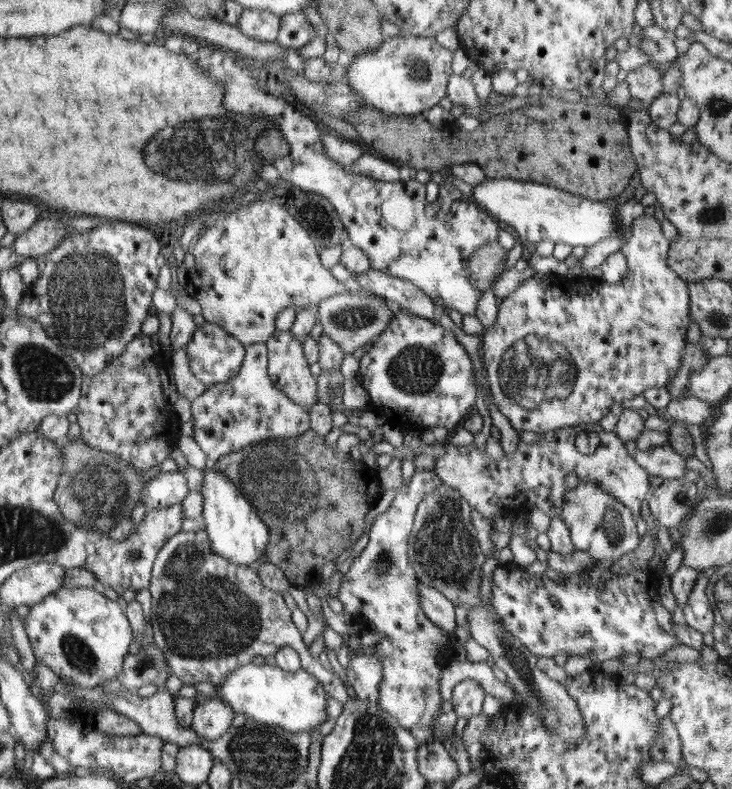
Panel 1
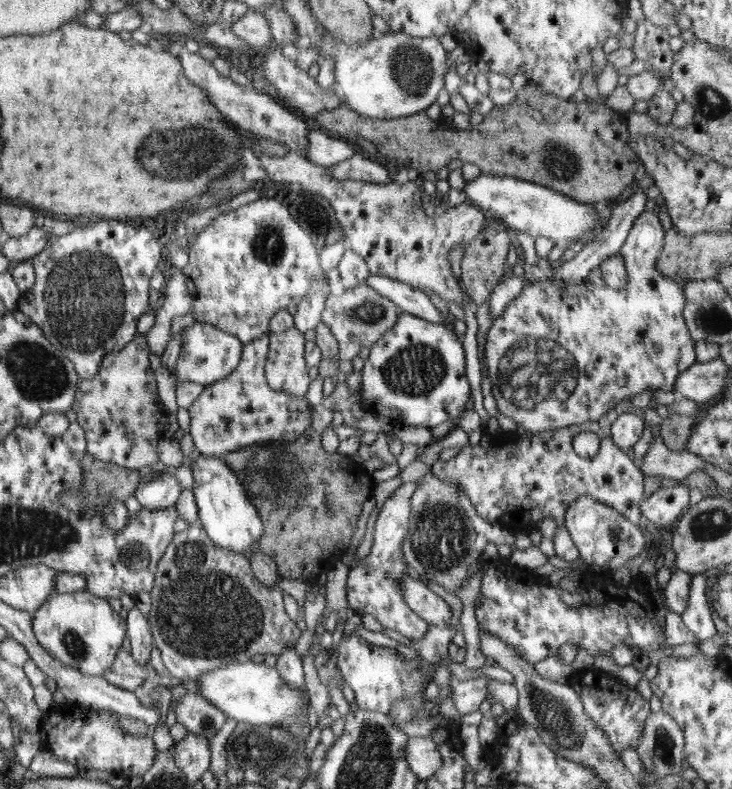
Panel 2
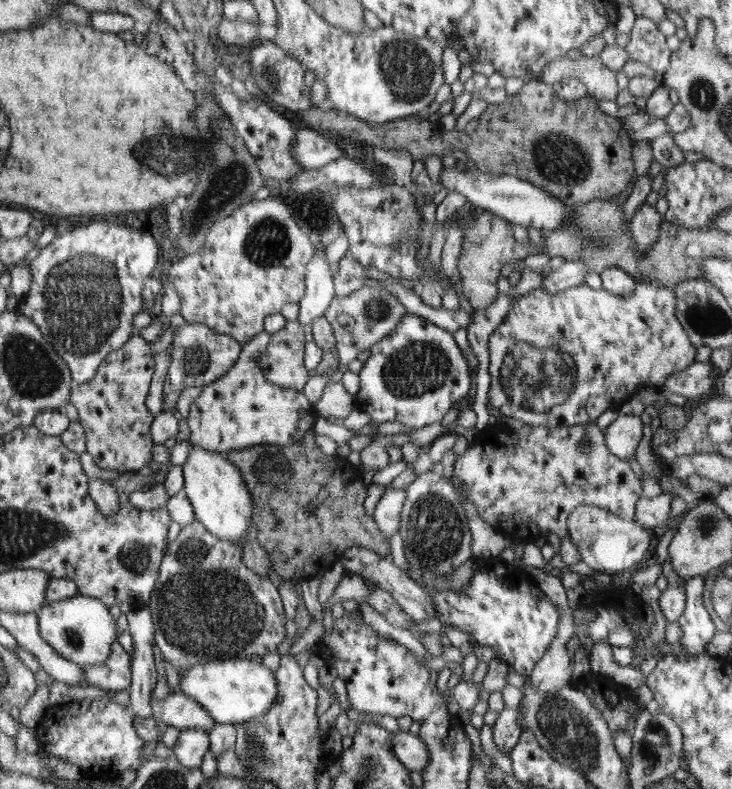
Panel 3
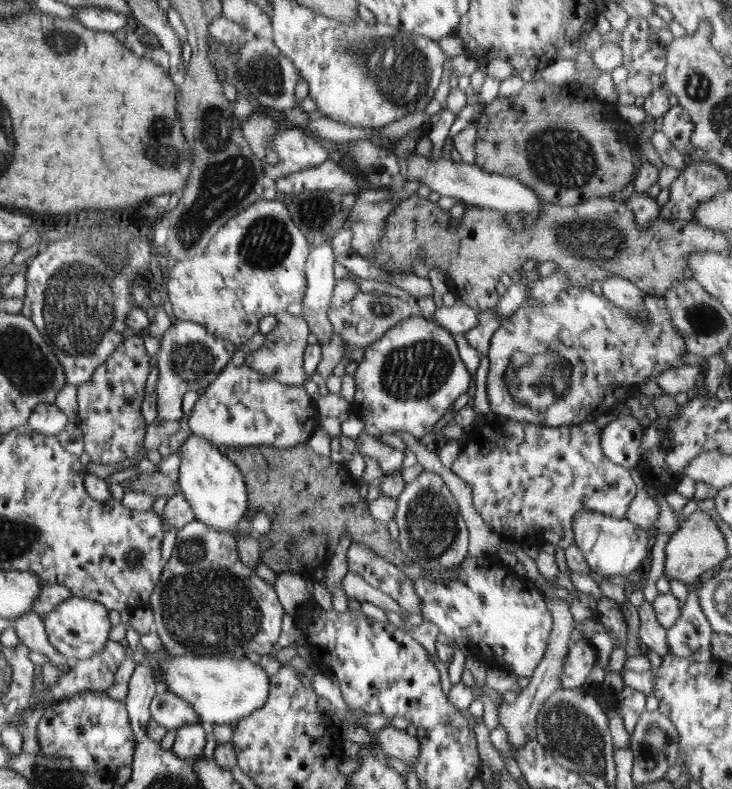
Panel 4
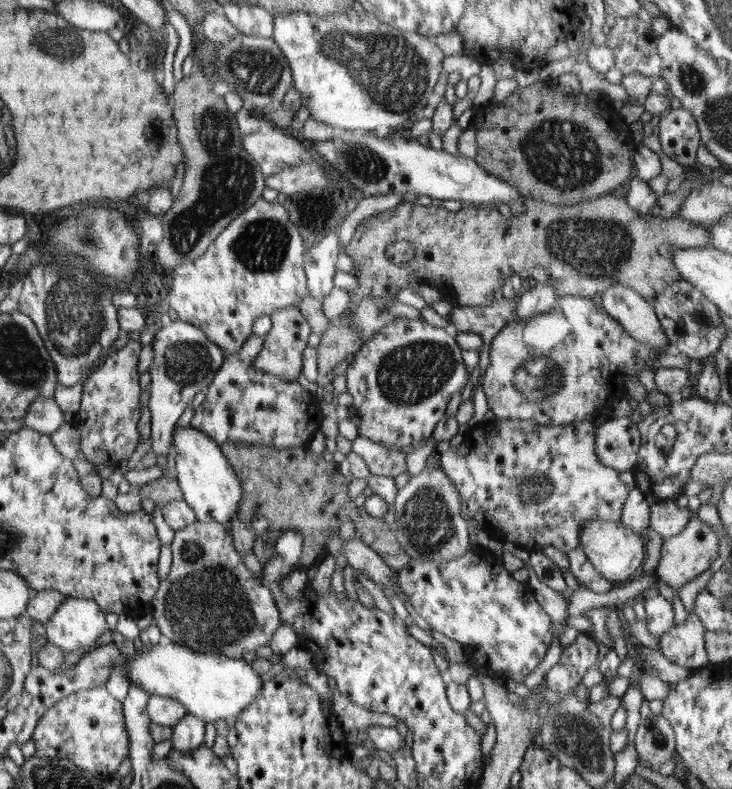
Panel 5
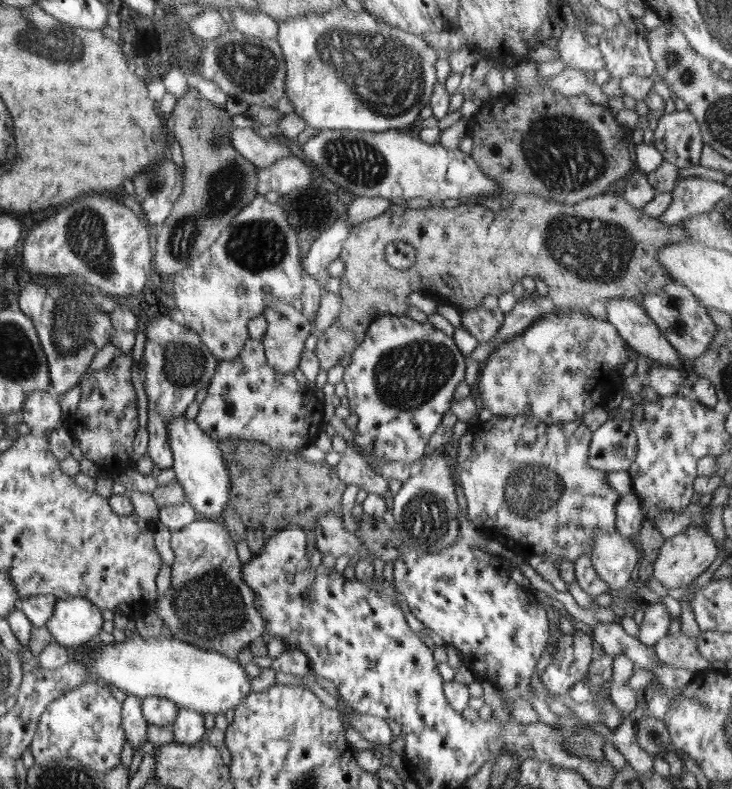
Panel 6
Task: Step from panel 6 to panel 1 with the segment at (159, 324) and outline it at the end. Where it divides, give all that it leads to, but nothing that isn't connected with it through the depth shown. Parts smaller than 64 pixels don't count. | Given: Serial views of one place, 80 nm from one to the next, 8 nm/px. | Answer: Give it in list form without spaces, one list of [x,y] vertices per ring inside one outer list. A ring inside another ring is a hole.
[[[206,321],[196,328],[185,347],[189,356],[190,370],[205,385],[224,383],[238,374],[245,357],[245,346],[224,327]]]

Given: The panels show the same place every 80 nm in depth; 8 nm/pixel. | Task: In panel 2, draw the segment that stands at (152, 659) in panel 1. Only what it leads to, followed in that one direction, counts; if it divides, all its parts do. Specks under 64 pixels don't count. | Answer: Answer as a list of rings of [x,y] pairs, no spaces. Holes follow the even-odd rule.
[[[122,648],[116,655],[113,665],[106,672],[103,672],[102,678],[115,687],[134,691],[138,686],[142,686],[154,672],[156,671],[152,665],[144,668],[126,649]]]

